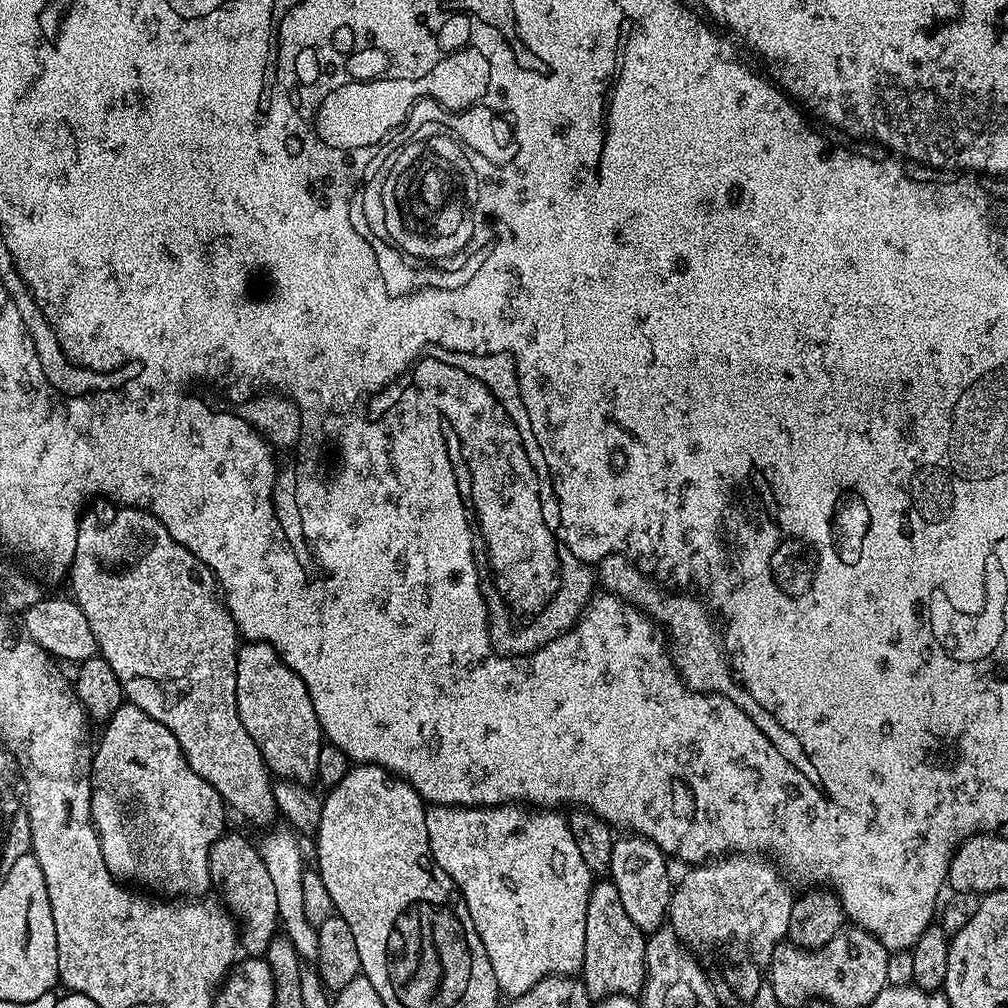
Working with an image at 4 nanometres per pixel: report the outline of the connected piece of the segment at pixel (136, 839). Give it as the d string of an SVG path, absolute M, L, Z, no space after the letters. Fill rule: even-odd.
M125 702L117 712L106 721L103 725L104 737L97 743L94 748L92 758L92 798L91 798L91 814L92 823L97 828L97 836L100 838L100 849L103 852L103 860L106 862L107 869L113 876L121 882L132 882L128 880L137 880L145 889L156 888L163 889L165 895L174 898L200 898L207 892L207 888L211 887L211 876L209 874L209 850L214 842L222 836L226 830L226 814L227 807L224 800L216 790L204 778L199 778L194 770L190 769L189 763L186 762L185 755L182 754L181 744L178 742L174 734L162 726L160 722L154 722L154 718L150 718L150 714L146 714L138 706Z

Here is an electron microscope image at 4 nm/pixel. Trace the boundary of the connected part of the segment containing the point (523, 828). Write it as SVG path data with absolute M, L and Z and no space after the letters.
M516 802L499 804L496 808L462 808L454 804L433 804L426 811L426 834L434 862L438 862L438 866L442 866L442 870L446 870L446 874L450 874L450 878L458 886L460 895L470 910L470 918L474 918L474 930L478 930L478 938L482 938L482 946L486 946L486 958L490 958L494 978L498 978L501 993L508 998L526 994L526 990L530 990L548 976L576 974L584 967L586 906L594 883L594 873L586 866L586 862L582 862L582 854L574 843L574 834L570 834L568 821L558 813L559 811L545 810L540 806L521 806Z

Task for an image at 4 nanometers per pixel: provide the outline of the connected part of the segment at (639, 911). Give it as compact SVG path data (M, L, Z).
M620 834L614 839L614 850L610 854L610 866L607 875L614 886L618 886L618 898L622 898L622 906L626 914L630 914L634 926L638 926L645 934L656 931L665 923L668 915L668 907L672 901L674 876L668 873L669 857L654 842L650 842L645 836L635 834Z

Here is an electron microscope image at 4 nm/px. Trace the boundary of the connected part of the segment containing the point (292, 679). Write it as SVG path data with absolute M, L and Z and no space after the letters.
M249 640L241 643L236 649L236 701L238 718L242 718L246 734L254 738L273 777L293 780L295 784L311 785L316 780L318 750L322 750L322 746L326 743L324 731L320 729L318 714L314 714L314 702L310 702L306 682L302 682L302 678L298 678L298 674L294 674L294 670L286 666L276 648L265 640Z

